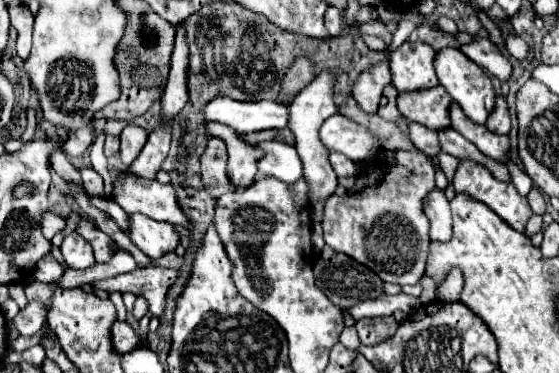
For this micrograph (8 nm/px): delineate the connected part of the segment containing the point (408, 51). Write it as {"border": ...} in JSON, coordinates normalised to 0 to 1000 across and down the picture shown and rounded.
{"border":[[[723,113],[698,145],[701,225],[712,241],[751,241],[784,225],[776,177],[776,134],[758,113]]]}

